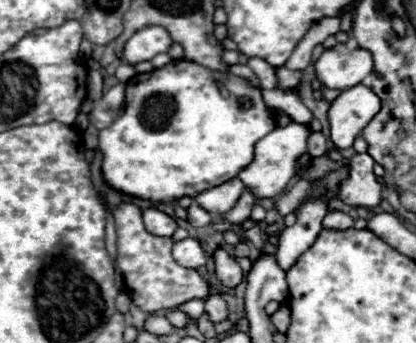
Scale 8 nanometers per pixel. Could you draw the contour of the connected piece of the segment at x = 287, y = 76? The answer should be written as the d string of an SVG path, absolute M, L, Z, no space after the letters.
M279 68L277 70L277 88L279 90L289 90L293 94L299 94L299 82L303 78L303 70L289 70L289 68Z

